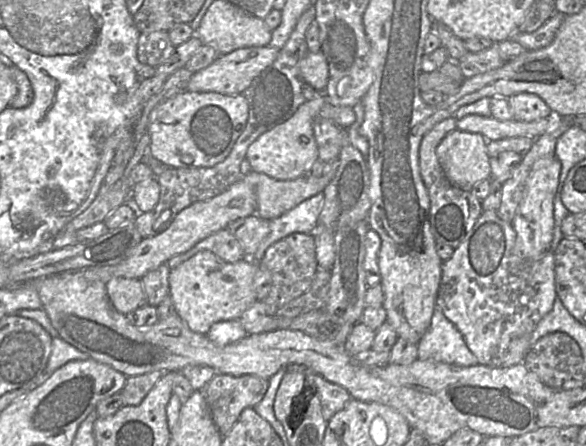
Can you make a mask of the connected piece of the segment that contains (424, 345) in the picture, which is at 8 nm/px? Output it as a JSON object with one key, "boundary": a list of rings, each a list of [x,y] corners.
{"boundary":[[[437,307],[433,312],[430,327],[418,343],[417,359],[462,367],[479,364],[476,356],[467,347],[461,332]]]}

